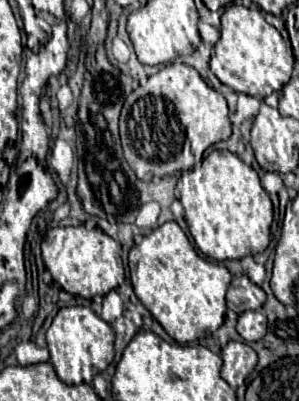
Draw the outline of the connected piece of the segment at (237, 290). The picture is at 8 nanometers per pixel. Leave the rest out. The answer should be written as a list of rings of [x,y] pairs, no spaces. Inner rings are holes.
[[[244,274],[234,276],[226,294],[226,304],[230,310],[234,310],[236,314],[242,314],[248,310],[262,310],[264,302],[266,302],[266,294],[260,286],[250,282],[248,276]]]

